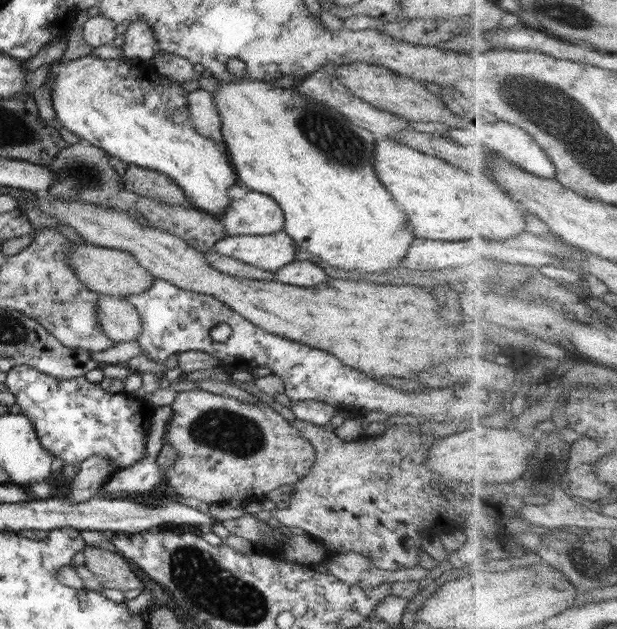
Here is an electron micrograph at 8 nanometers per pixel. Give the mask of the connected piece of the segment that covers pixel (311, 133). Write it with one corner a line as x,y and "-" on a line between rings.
244,75
238,76
230,82
220,81
213,93
216,111
220,115
222,145
226,150
230,163
237,175
238,183
244,184
249,191
266,194
273,198
283,210
285,216
284,231
293,238
295,244
306,250
309,254
320,258
328,266
334,266
344,270
359,270
373,278
378,273
390,271
400,267
400,262
406,258
406,252
410,250
410,243
415,240
413,227
409,224
407,216
403,213
400,203
397,203
388,193
388,190
380,183
376,171
373,167
374,148
376,148
376,137
368,130
355,126
340,114
334,107
309,99
296,89
296,84
289,88
280,88
274,85
275,81
261,81
260,79
246,78

